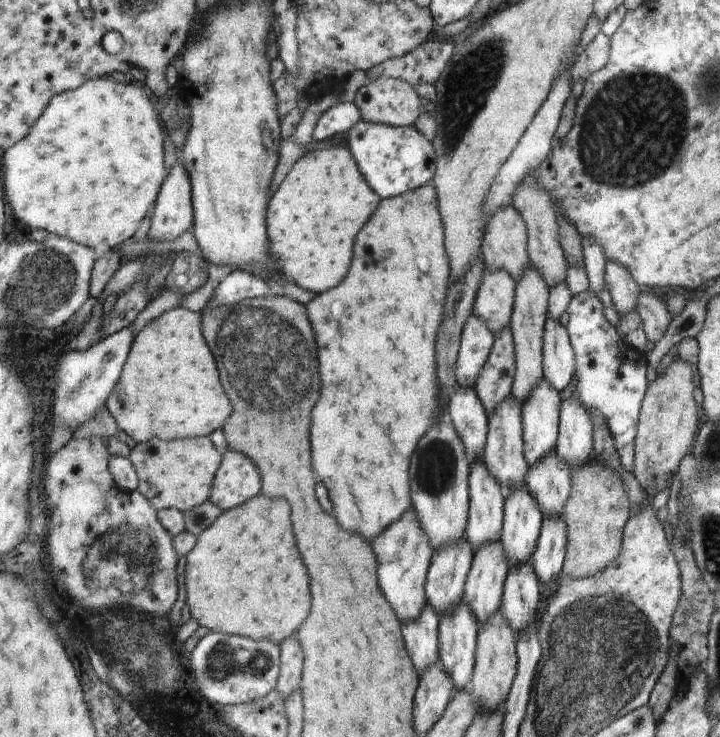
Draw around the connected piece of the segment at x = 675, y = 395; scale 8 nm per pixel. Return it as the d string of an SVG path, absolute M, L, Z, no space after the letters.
M676 359L666 360L664 372L650 382L642 399L639 423L635 436L635 455L632 474L646 494L655 496L660 490L670 488L684 454L693 448L694 436L698 432L698 406L694 402L692 366L690 362Z

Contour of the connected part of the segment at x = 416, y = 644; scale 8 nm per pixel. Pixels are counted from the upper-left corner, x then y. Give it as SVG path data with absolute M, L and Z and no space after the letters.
M426 604L422 607L419 619L402 622L402 624L406 624L406 644L410 644L410 656L414 656L414 664L418 664L418 676L420 676L420 672L429 664L439 660L440 616L431 604Z

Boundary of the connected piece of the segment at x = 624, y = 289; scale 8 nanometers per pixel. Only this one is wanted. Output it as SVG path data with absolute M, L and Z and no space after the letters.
M608 261L604 271L605 289L608 290L614 304L613 308L623 315L636 310L637 296L642 290L634 280L632 273L619 262Z

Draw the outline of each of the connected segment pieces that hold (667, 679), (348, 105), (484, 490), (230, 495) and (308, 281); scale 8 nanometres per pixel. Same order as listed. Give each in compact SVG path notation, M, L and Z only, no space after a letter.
M670 642L668 666L661 672L647 704L653 708L658 720L662 720L662 715L668 710L670 701L675 696L678 686L677 668L677 646Z
M354 101L336 103L319 118L313 130L313 140L322 142L336 134L349 132L360 119L362 119L362 115Z
M482 458L476 459L470 465L469 474L469 511L467 514L467 525L464 536L471 542L473 552L476 554L477 548L485 542L493 541L501 535L504 526L504 506L507 494L503 486L491 475L487 469L486 461Z
M226 449L209 501L225 511L244 504L256 494L260 494L260 474L254 462L240 452Z
M322 148L321 151L316 149L303 154L294 163L284 182L278 186L278 190L272 194L270 212L266 212L266 230L270 232L269 254L279 272L300 288L310 290L316 295L337 287L348 272L354 238L368 222L381 199L381 196L370 188L348 148Z

